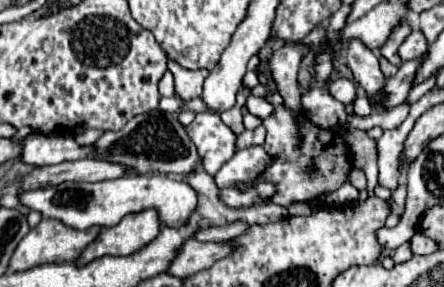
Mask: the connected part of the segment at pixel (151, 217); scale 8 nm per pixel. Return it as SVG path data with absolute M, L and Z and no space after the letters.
M155 209L125 215L117 225L103 227L99 237L81 253L79 265L85 265L103 255L131 255L157 237L161 219Z

